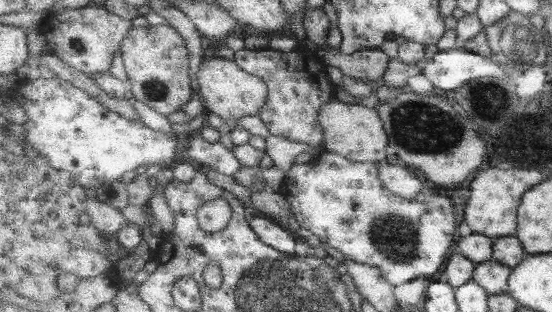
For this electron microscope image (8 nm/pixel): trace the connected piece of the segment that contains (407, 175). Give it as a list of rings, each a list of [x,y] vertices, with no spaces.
[[[387,160],[381,161],[381,178],[385,180],[385,184],[389,184],[389,190],[397,192],[399,196],[407,199],[413,199],[420,196],[425,188],[425,182],[419,180],[415,174],[411,174],[407,168],[397,166],[397,164],[389,164]]]

